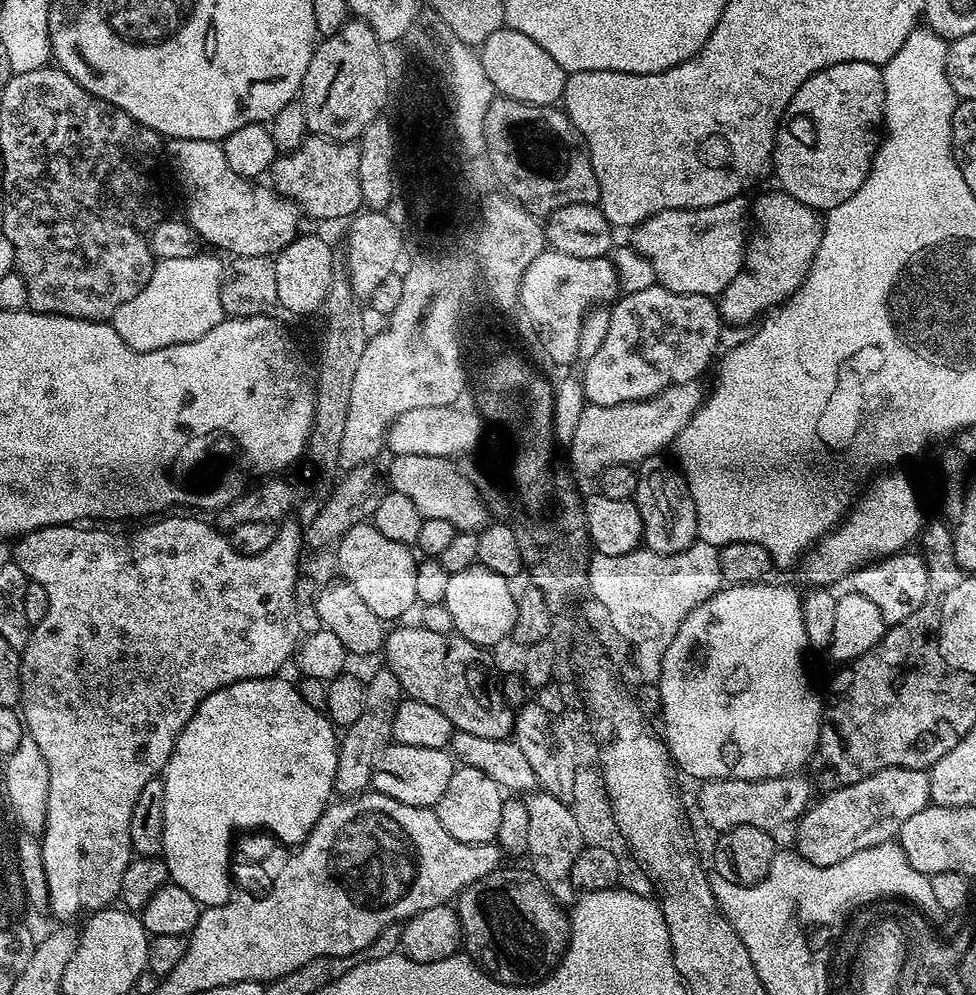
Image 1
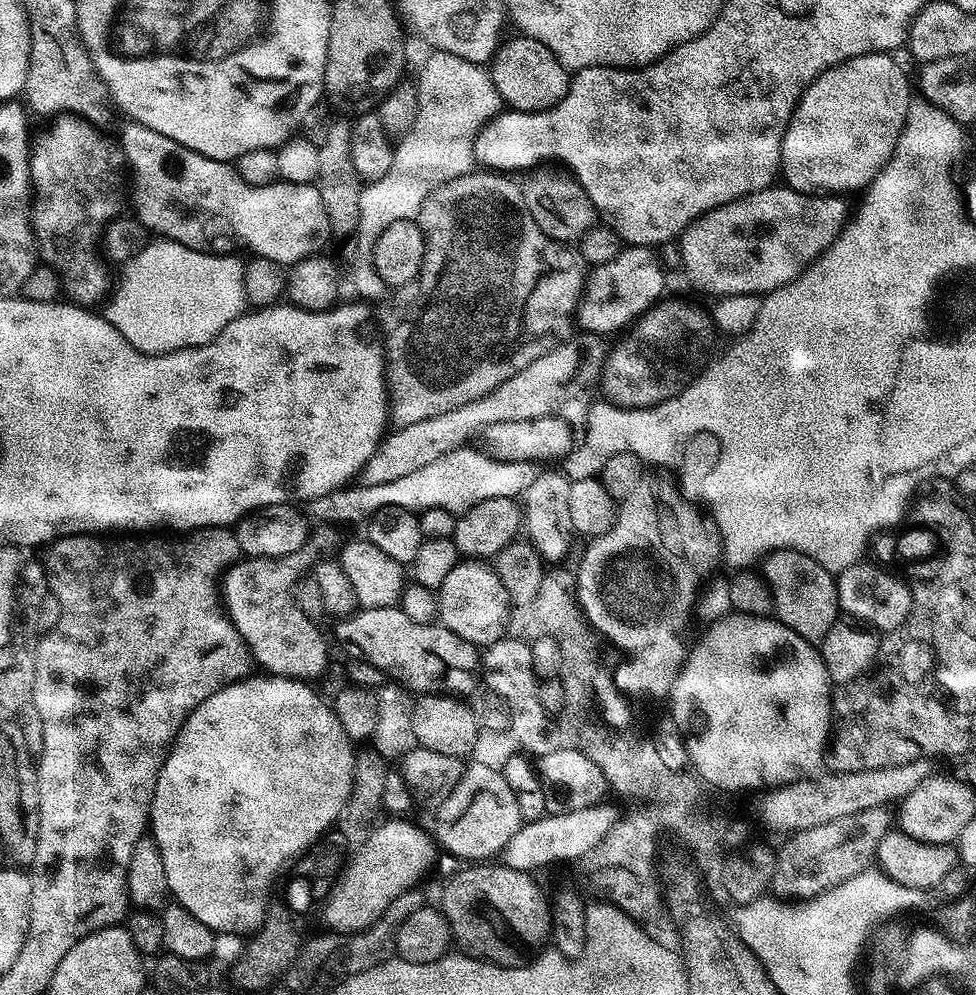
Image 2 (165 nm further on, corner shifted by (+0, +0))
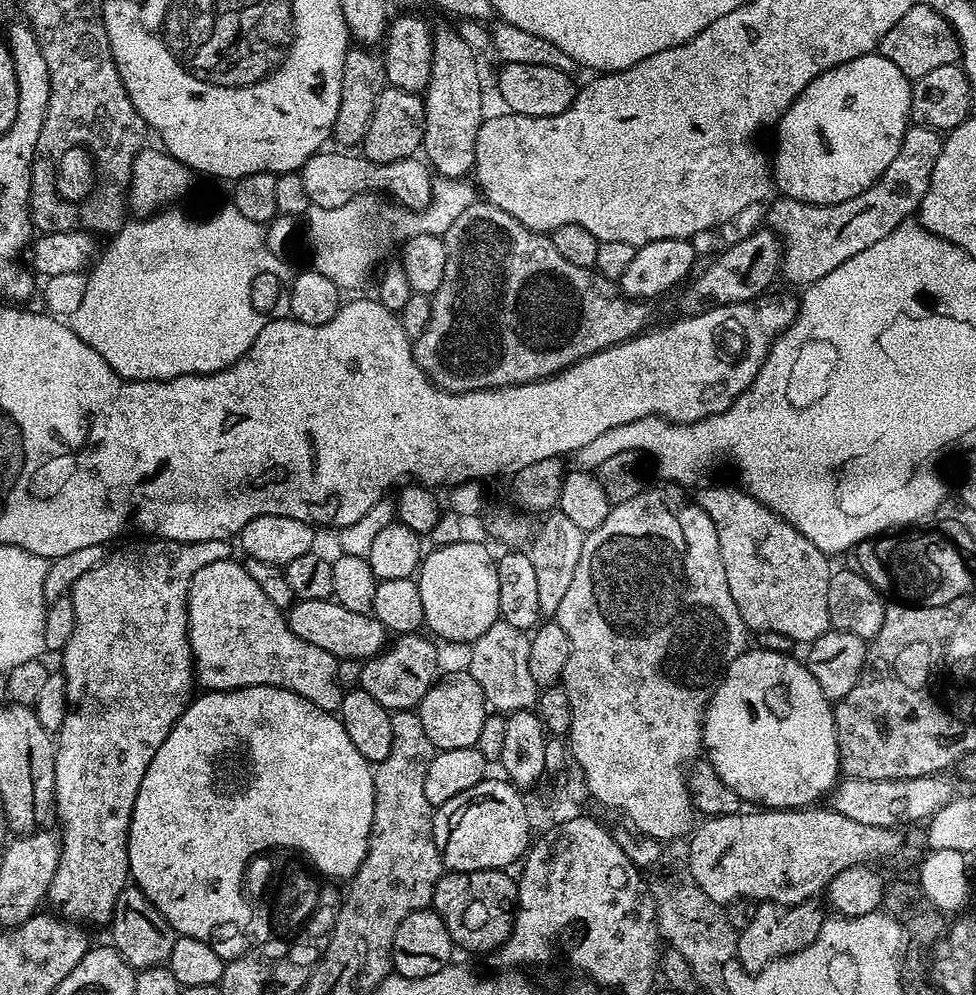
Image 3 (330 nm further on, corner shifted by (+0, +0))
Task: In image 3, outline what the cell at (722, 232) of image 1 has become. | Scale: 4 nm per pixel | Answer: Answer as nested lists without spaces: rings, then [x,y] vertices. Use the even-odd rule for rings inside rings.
[[[926,124],[909,126],[894,162],[862,194],[837,204],[804,204],[791,198],[769,203],[766,224],[782,241],[783,279],[799,286],[818,282],[818,278],[826,278],[830,270],[842,266],[846,258],[862,254],[866,246],[882,242],[898,225],[911,221],[920,211],[922,198],[926,198],[930,174],[934,174],[934,162],[938,162],[943,145],[937,129]]]

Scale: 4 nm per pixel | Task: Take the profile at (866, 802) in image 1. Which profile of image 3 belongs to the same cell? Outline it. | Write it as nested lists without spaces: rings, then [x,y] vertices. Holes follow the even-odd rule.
[[[816,902],[794,904],[785,907],[783,911],[778,904],[757,903],[750,926],[739,929],[737,959],[740,960],[740,967],[745,973],[758,973],[775,959],[792,956],[798,950],[810,946],[810,942],[818,938],[818,930],[822,930],[825,919],[826,913],[816,905]]]

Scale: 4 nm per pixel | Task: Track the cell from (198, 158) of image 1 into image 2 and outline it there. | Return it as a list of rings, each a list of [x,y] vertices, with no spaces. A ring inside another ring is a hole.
[[[127,121],[125,125],[118,140],[131,179],[132,176],[134,178],[134,210],[139,222],[156,232],[155,235],[199,248],[212,248],[218,241],[228,240],[246,246],[249,253],[255,256],[268,258],[285,266],[315,255],[325,238],[328,238],[330,229],[325,207],[321,194],[313,183],[286,183],[277,180],[264,187],[252,187],[242,181],[235,165],[229,161],[206,158],[136,121]]]

